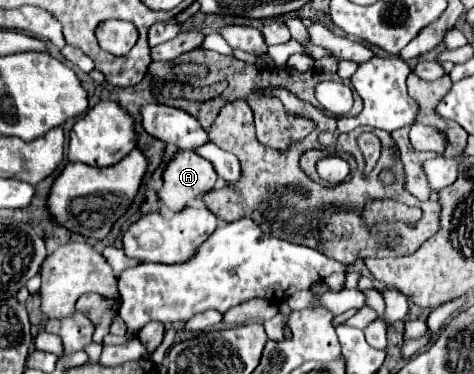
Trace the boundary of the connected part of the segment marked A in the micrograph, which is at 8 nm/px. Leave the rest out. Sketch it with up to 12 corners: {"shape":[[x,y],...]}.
{"shape":[[195,152],[163,172],[159,198],[173,212],[213,190],[217,172]]}

